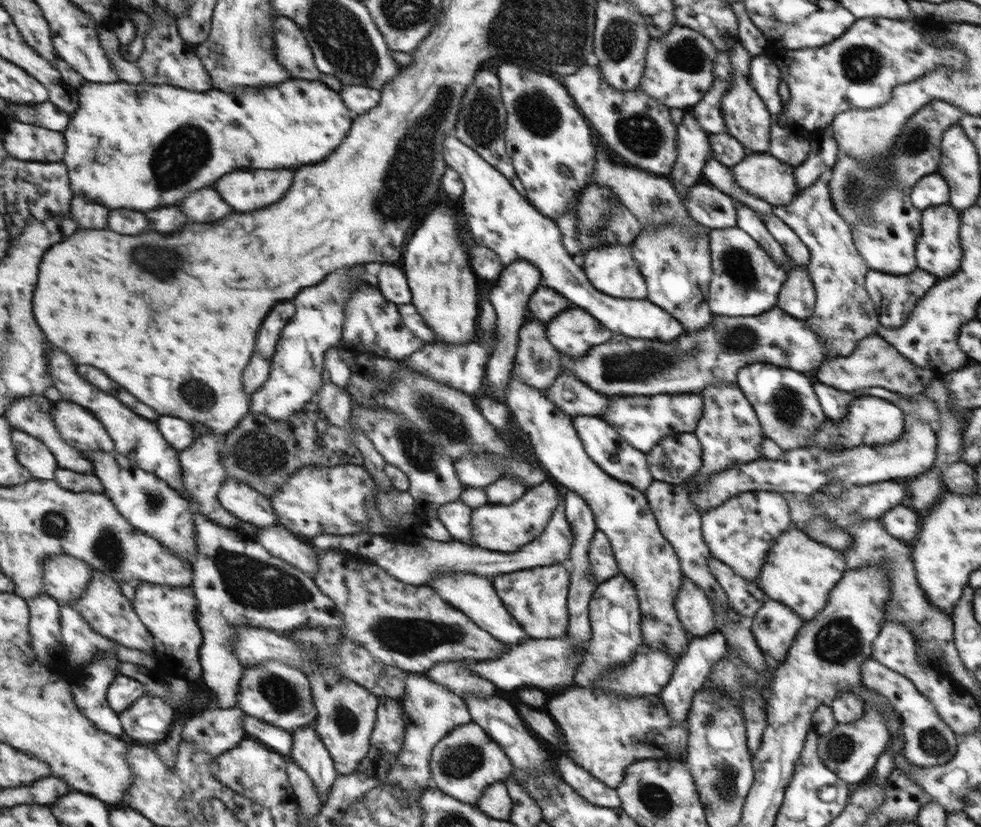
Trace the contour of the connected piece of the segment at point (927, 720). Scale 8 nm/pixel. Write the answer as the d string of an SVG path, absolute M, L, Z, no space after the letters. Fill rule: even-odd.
M874 658L865 660L862 665L861 681L864 687L873 689L890 704L894 713L901 719L901 729L905 748L902 755L915 766L930 767L945 764L955 754L958 736L937 718L934 706L913 686L910 680L893 670L881 666Z

